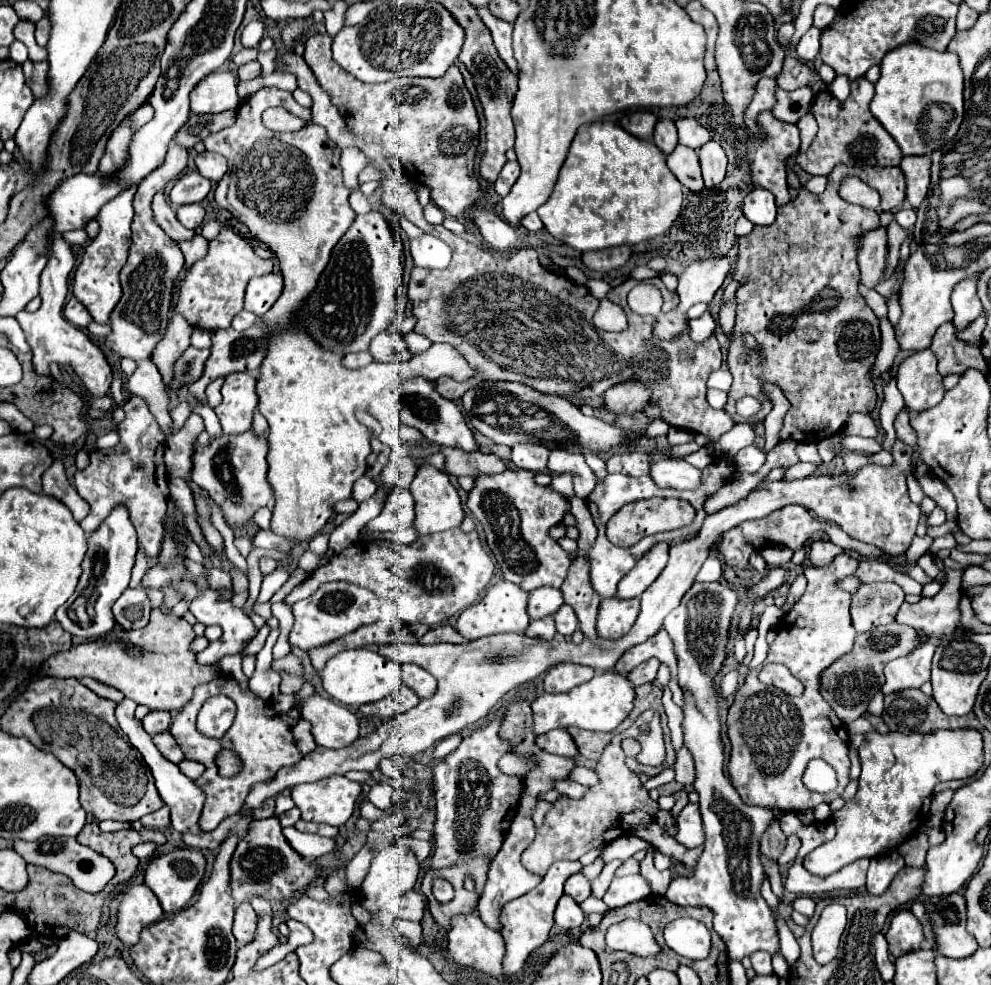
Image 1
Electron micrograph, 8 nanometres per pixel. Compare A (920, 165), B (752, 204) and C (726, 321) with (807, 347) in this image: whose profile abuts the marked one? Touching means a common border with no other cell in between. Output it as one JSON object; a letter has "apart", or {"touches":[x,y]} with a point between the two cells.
{"A":{"touches":[905,183]},"B":{"touches":[772,222]},"C":{"touches":[735,316]}}

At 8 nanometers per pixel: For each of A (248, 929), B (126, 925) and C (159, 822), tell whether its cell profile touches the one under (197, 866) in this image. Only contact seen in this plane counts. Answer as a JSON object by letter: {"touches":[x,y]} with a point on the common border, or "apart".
{"A":"apart","B":{"touches":[154,895]},"C":"apart"}

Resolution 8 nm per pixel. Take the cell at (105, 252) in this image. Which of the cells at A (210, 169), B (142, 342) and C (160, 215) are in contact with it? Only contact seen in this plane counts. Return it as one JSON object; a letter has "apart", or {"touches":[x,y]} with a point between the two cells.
{"A":"apart","B":{"touches":[127,256]},"C":"apart"}

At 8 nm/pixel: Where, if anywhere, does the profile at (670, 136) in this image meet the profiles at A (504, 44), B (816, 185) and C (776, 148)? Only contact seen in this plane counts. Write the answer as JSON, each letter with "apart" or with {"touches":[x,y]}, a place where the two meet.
{"A":"apart","B":"apart","C":"apart"}

